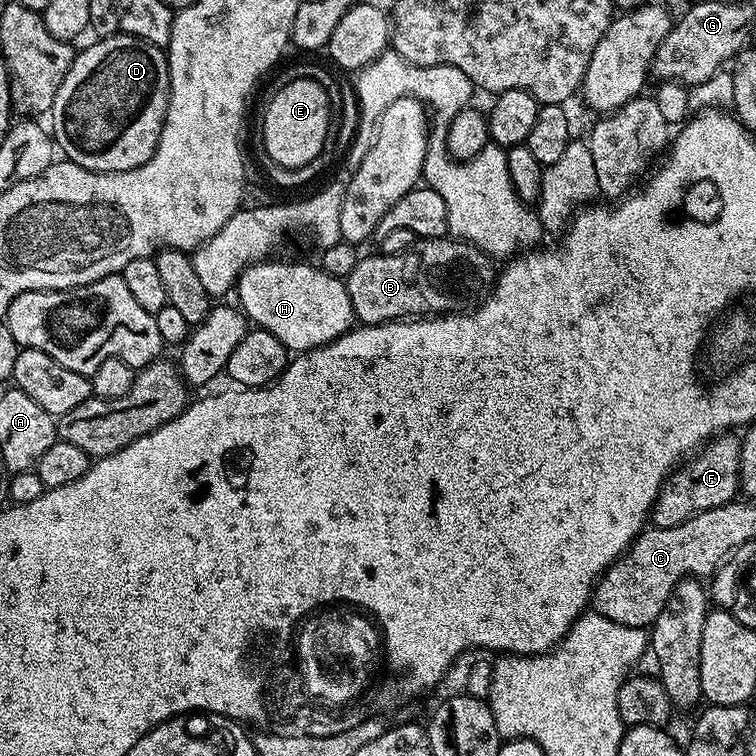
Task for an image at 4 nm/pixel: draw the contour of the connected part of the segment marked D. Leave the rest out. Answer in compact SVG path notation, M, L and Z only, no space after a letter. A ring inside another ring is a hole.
M106 36L97 39L95 42L97 44L92 44L89 48L84 49L81 47L77 51L66 78L62 78L62 86L58 86L58 94L54 98L50 109L50 117L52 116L50 132L54 137L55 147L59 151L61 148L64 151L61 153L67 159L74 161L74 163L86 170L94 170L95 172L125 172L126 170L134 170L152 157L164 129L164 119L168 113L168 58L165 49L152 44L149 40L139 40L137 36Z

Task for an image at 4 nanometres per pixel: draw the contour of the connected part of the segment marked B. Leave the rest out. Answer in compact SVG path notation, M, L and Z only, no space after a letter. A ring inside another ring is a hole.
M455 238L417 239L402 254L375 254L357 259L346 278L352 315L361 325L387 324L390 320L427 318L444 314L456 304L456 296L475 301L494 283L493 261L480 248Z

